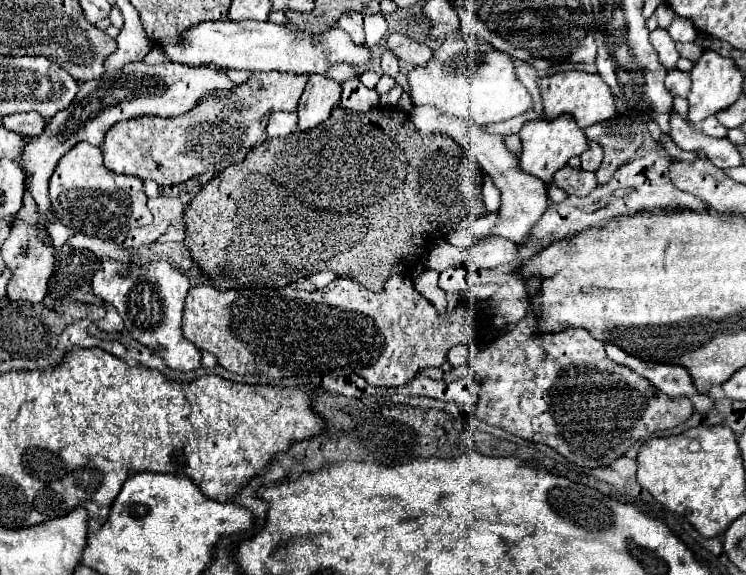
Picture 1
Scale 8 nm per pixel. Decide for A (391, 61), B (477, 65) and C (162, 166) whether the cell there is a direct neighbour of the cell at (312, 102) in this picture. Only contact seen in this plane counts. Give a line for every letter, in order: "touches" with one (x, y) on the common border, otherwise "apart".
A: apart
B: apart
C: touches (301, 93)

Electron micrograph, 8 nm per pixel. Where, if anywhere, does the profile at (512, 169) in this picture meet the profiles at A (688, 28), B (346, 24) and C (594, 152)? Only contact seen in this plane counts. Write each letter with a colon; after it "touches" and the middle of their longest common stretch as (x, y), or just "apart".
A: apart
B: apart
C: apart

